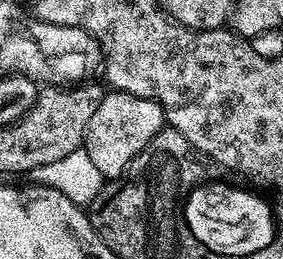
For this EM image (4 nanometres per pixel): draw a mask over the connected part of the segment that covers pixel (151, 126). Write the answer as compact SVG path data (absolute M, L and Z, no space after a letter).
M119 91L107 92L84 136L83 148L106 179L121 177L128 165L165 128L164 108L157 101Z

